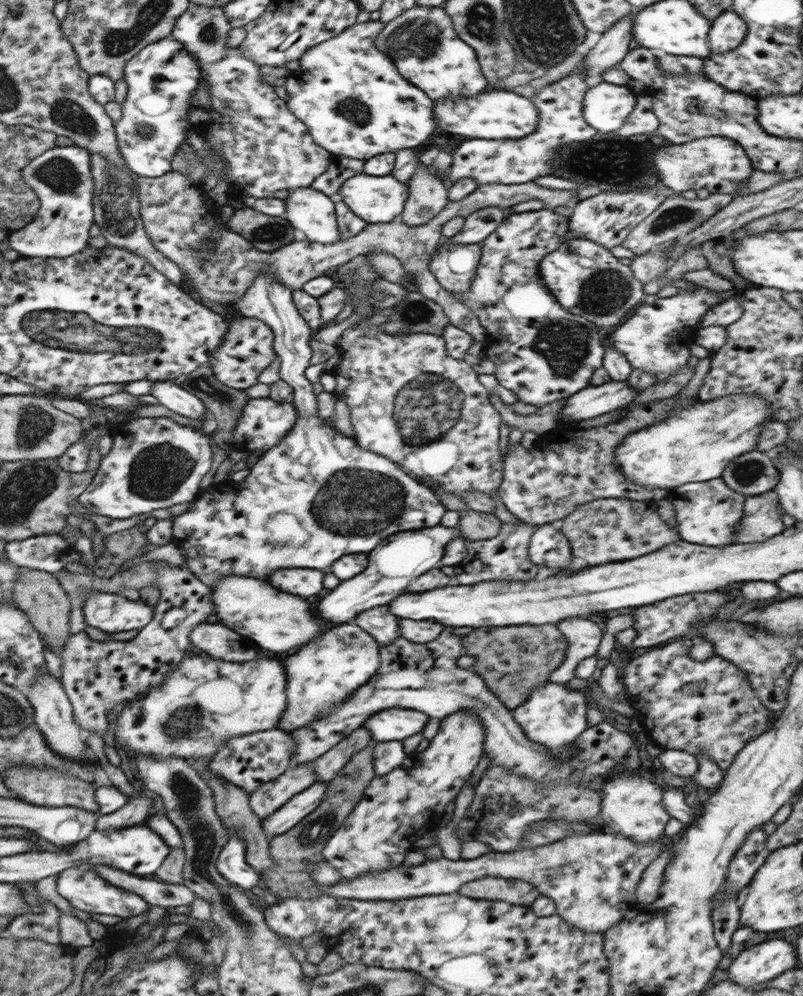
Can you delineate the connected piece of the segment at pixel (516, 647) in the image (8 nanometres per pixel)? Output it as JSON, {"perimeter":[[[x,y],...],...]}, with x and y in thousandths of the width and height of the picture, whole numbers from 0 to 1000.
{"perimeter":[[[691,627],[595,630],[588,632],[583,638],[575,639],[575,645],[578,657],[593,659],[595,665],[600,665],[625,677],[625,687],[620,687],[615,691],[615,693],[620,693],[616,698],[630,711],[638,713],[648,709],[667,690],[684,683],[686,675],[695,673],[695,670],[702,665],[709,650],[705,640]]]}

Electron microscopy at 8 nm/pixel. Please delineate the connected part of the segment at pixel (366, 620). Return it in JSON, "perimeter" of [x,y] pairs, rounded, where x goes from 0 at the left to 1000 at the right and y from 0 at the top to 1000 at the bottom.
{"perimeter":[[[473,608],[473,610],[463,610],[456,614],[458,618],[448,616],[446,620],[441,620],[441,627],[446,627],[448,631],[453,631],[458,637],[463,637],[473,647],[481,649],[486,647],[486,643],[492,643],[498,639],[496,633],[497,620],[491,620],[481,608]]]}

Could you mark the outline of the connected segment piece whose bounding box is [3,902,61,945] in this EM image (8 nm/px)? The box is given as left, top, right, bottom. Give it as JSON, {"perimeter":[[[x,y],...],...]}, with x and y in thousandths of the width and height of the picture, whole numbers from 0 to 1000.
{"perimeter":[[[67,907],[55,909],[52,918],[22,920],[7,931],[4,939],[21,943],[45,943],[64,949],[75,949],[75,915]]]}

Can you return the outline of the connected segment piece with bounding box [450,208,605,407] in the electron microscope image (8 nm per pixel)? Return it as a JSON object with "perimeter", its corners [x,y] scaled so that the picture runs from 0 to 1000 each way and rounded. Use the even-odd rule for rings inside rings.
{"perimeter":[[[686,210],[634,213],[620,229],[600,242],[597,266],[584,292],[580,295],[560,294],[570,304],[580,306],[605,330],[603,355],[620,366],[616,374],[620,384],[636,392],[645,403],[663,408],[674,409],[711,399],[732,389],[740,371],[751,368],[753,335],[730,319],[700,310],[670,273],[672,262],[709,238],[707,224],[704,217]]]}

